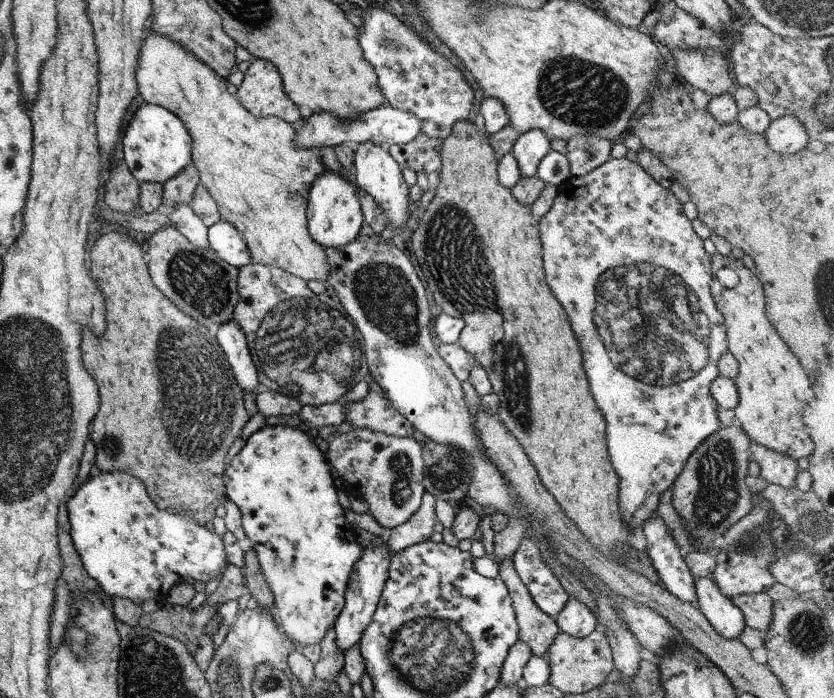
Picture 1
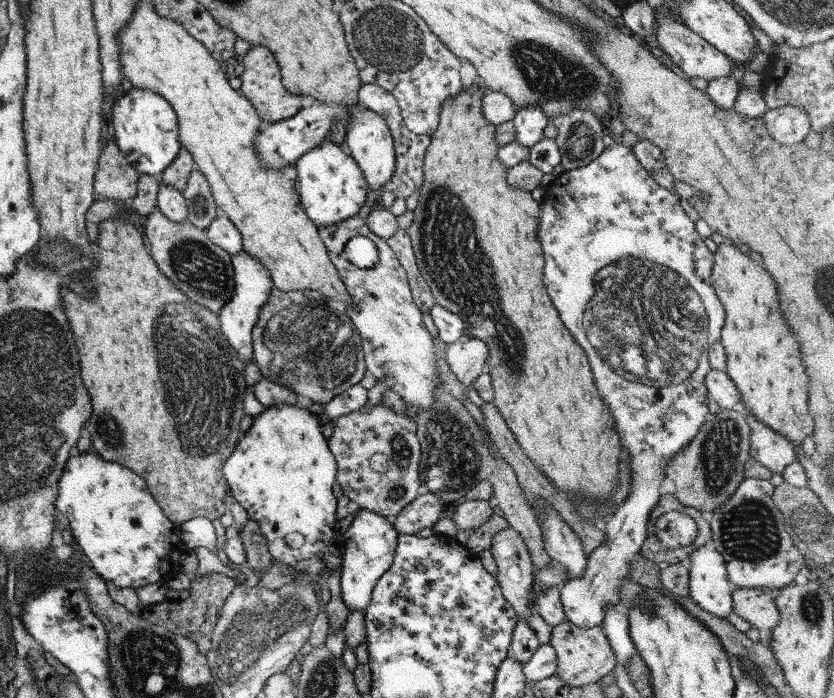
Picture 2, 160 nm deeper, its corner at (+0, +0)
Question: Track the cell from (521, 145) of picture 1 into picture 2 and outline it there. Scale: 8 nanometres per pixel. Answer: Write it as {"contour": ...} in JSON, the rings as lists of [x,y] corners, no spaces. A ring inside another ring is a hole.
{"contour":[[[525,106],[523,110],[519,108],[512,119],[515,130],[514,141],[527,150],[533,148],[543,138],[543,129],[547,121],[537,106]]]}

